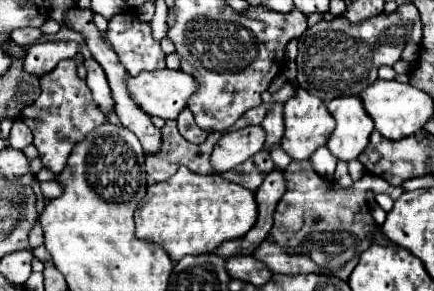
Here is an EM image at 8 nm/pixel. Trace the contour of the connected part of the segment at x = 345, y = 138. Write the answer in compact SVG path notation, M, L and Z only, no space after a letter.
M343 96L327 102L327 110L335 118L335 130L327 140L327 148L339 160L353 160L369 142L373 130L371 116L365 114L365 106L359 96Z

